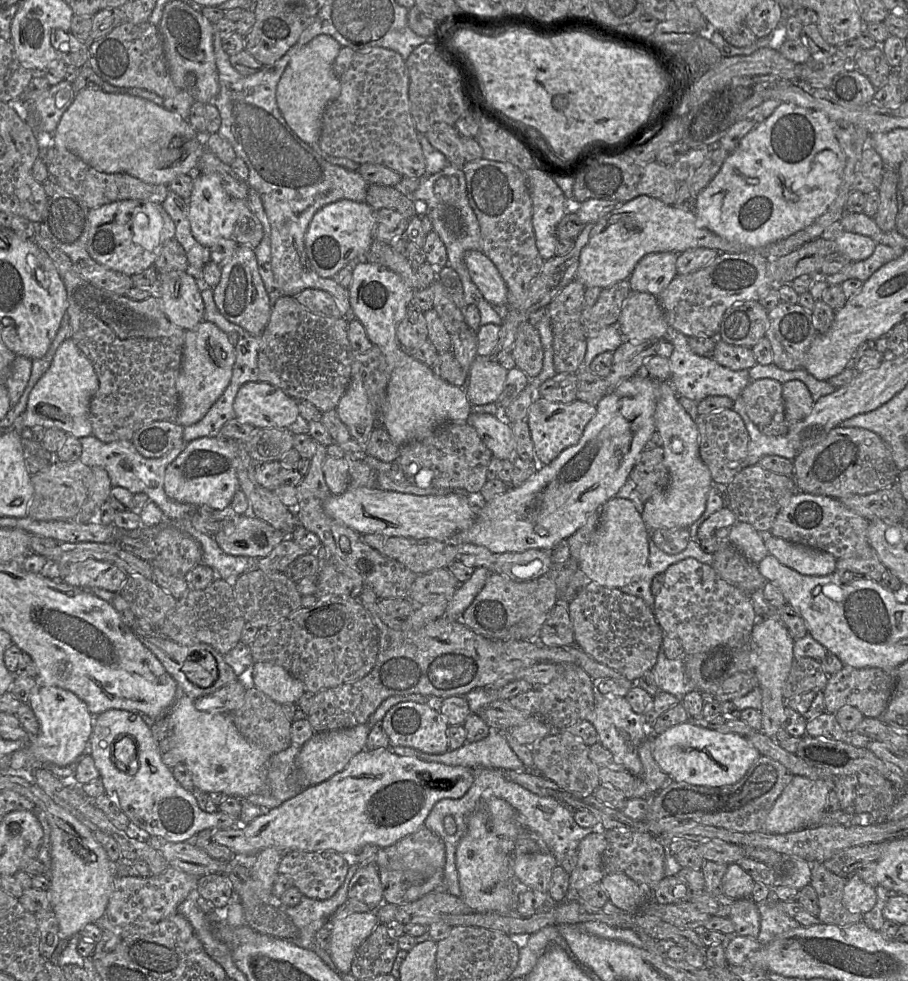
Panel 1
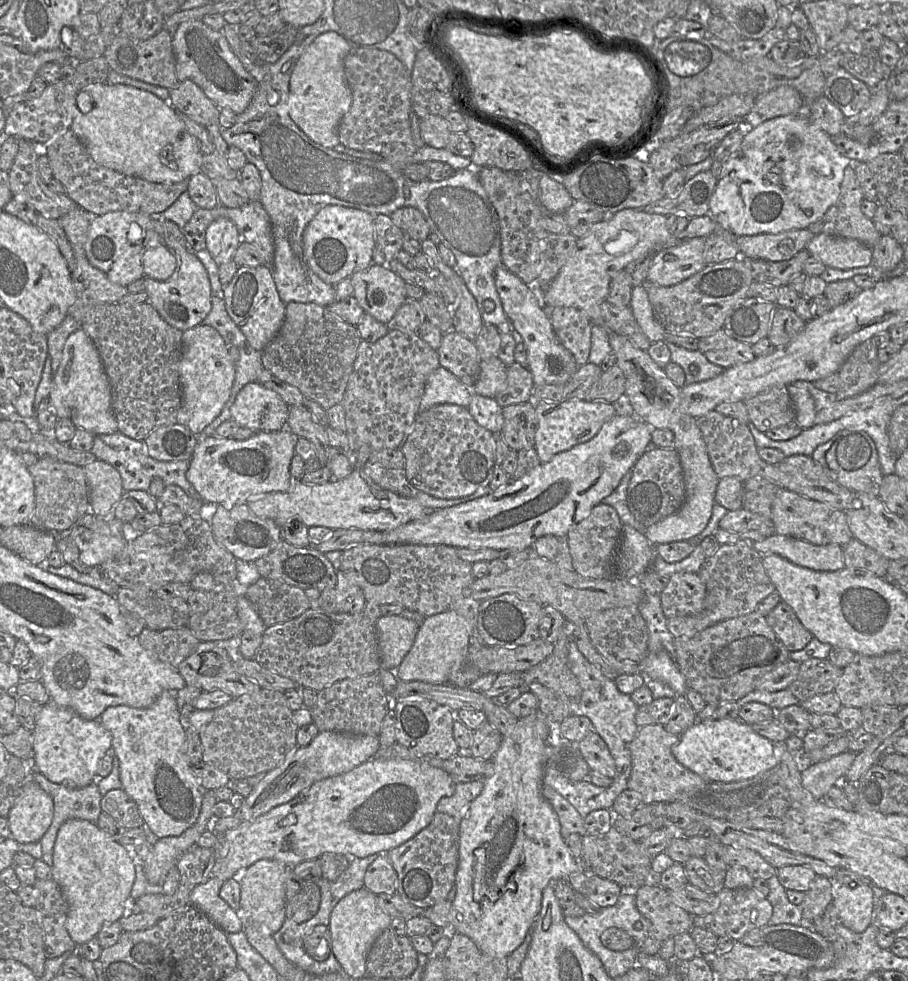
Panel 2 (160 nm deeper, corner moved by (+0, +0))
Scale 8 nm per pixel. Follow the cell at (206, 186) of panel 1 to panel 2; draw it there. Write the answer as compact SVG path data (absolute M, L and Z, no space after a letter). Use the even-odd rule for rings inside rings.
M226 217L215 219L206 229L207 250L218 265L234 261L241 237L236 225Z

